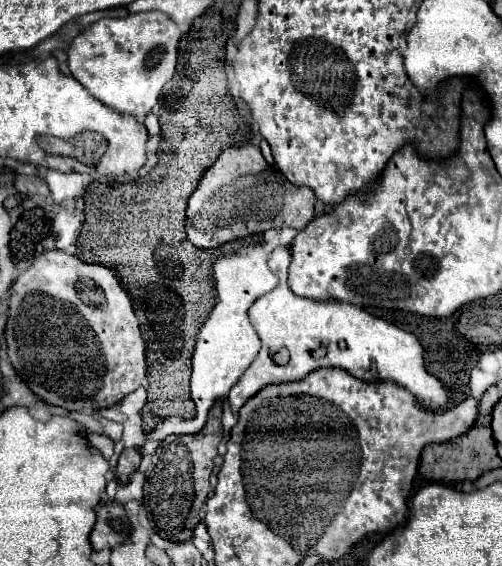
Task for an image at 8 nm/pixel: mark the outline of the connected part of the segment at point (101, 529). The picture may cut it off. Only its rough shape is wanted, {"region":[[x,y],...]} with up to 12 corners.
{"region":[[97,506],[93,550],[113,548],[131,534],[123,506]]}

